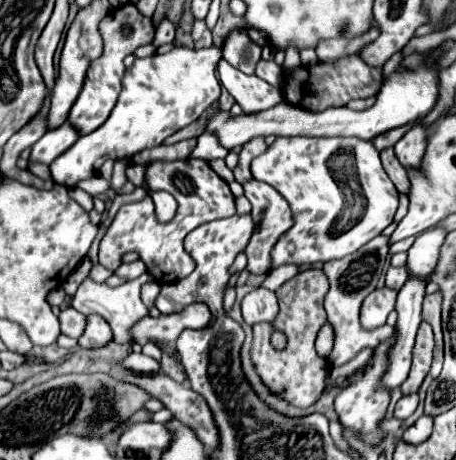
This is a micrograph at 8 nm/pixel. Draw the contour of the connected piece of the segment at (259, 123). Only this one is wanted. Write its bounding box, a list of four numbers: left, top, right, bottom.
[207,51,439,149]

